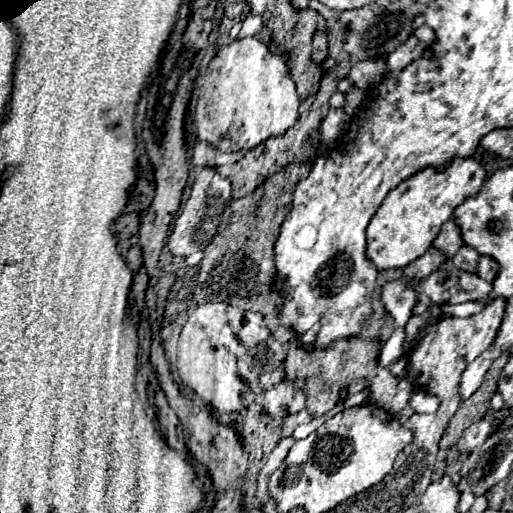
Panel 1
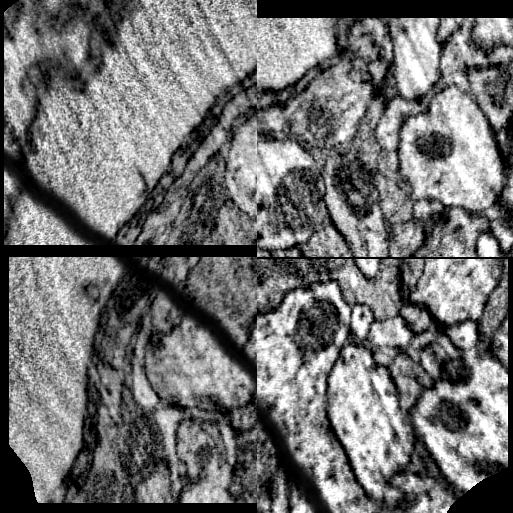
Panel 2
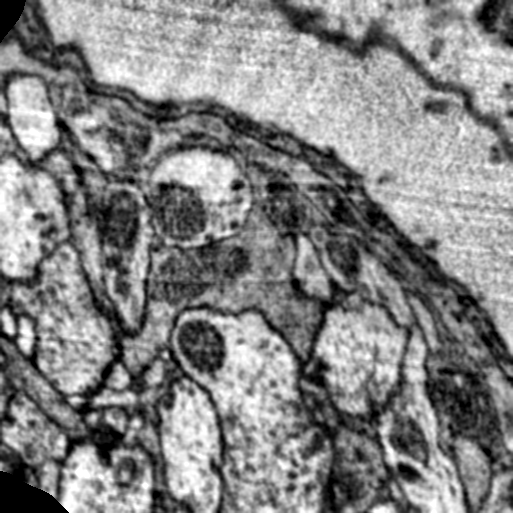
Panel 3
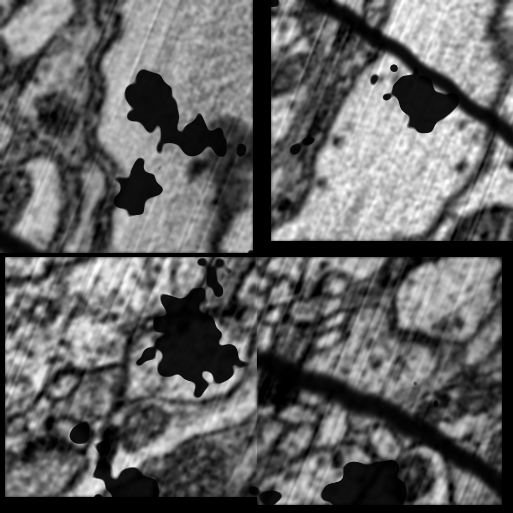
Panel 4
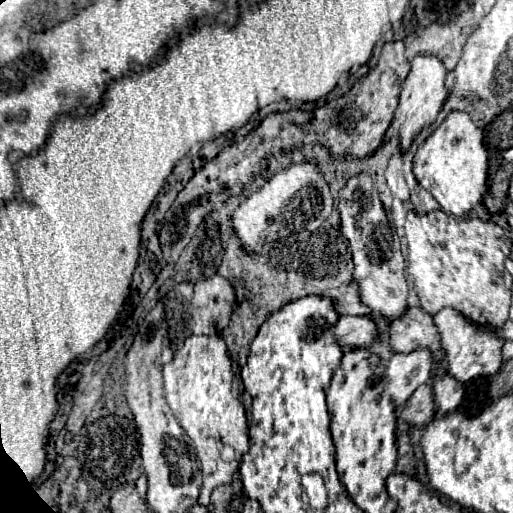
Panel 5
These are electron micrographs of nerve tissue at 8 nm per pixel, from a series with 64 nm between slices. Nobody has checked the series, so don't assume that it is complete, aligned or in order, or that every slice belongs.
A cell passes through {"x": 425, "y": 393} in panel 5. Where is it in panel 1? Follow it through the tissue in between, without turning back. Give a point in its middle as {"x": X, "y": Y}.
{"x": 448, "y": 241}

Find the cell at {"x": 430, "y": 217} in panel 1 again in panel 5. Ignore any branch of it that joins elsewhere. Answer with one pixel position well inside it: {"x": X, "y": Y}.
{"x": 363, "y": 427}

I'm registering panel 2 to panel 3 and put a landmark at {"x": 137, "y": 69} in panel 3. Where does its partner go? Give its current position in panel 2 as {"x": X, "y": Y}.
{"x": 287, "y": 60}

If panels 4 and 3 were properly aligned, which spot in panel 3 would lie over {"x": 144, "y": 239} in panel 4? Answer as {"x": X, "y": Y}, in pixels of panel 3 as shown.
{"x": 267, "y": 93}

